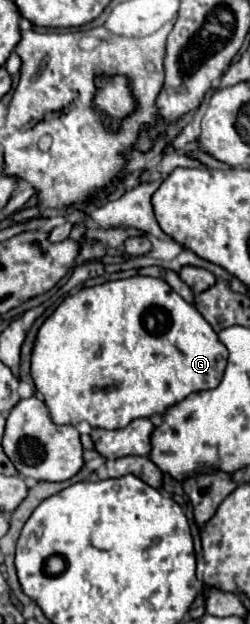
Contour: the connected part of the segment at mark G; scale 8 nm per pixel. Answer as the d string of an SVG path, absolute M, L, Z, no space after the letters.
M151 276L109 280L67 296L41 324L31 352L31 378L37 392L45 394L51 420L59 426L87 422L105 430L125 428L141 416L163 414L165 408L191 392L215 388L223 378L225 366L227 348L195 306L187 304L165 280Z

